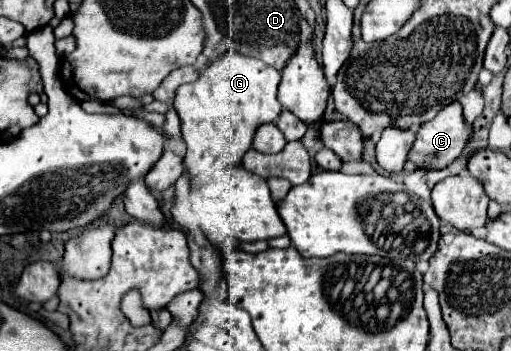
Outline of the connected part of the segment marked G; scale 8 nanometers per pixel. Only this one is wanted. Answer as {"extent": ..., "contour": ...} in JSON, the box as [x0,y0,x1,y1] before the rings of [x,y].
{"extent":[174,51,282,185],"contour":[[[228,51],[220,59],[206,63],[198,71],[196,81],[178,87],[174,109],[182,121],[182,137],[186,141],[184,165],[194,185],[206,183],[216,171],[240,165],[240,159],[252,147],[256,127],[276,121],[282,111],[276,99],[278,83],[280,73],[264,61]]]}

